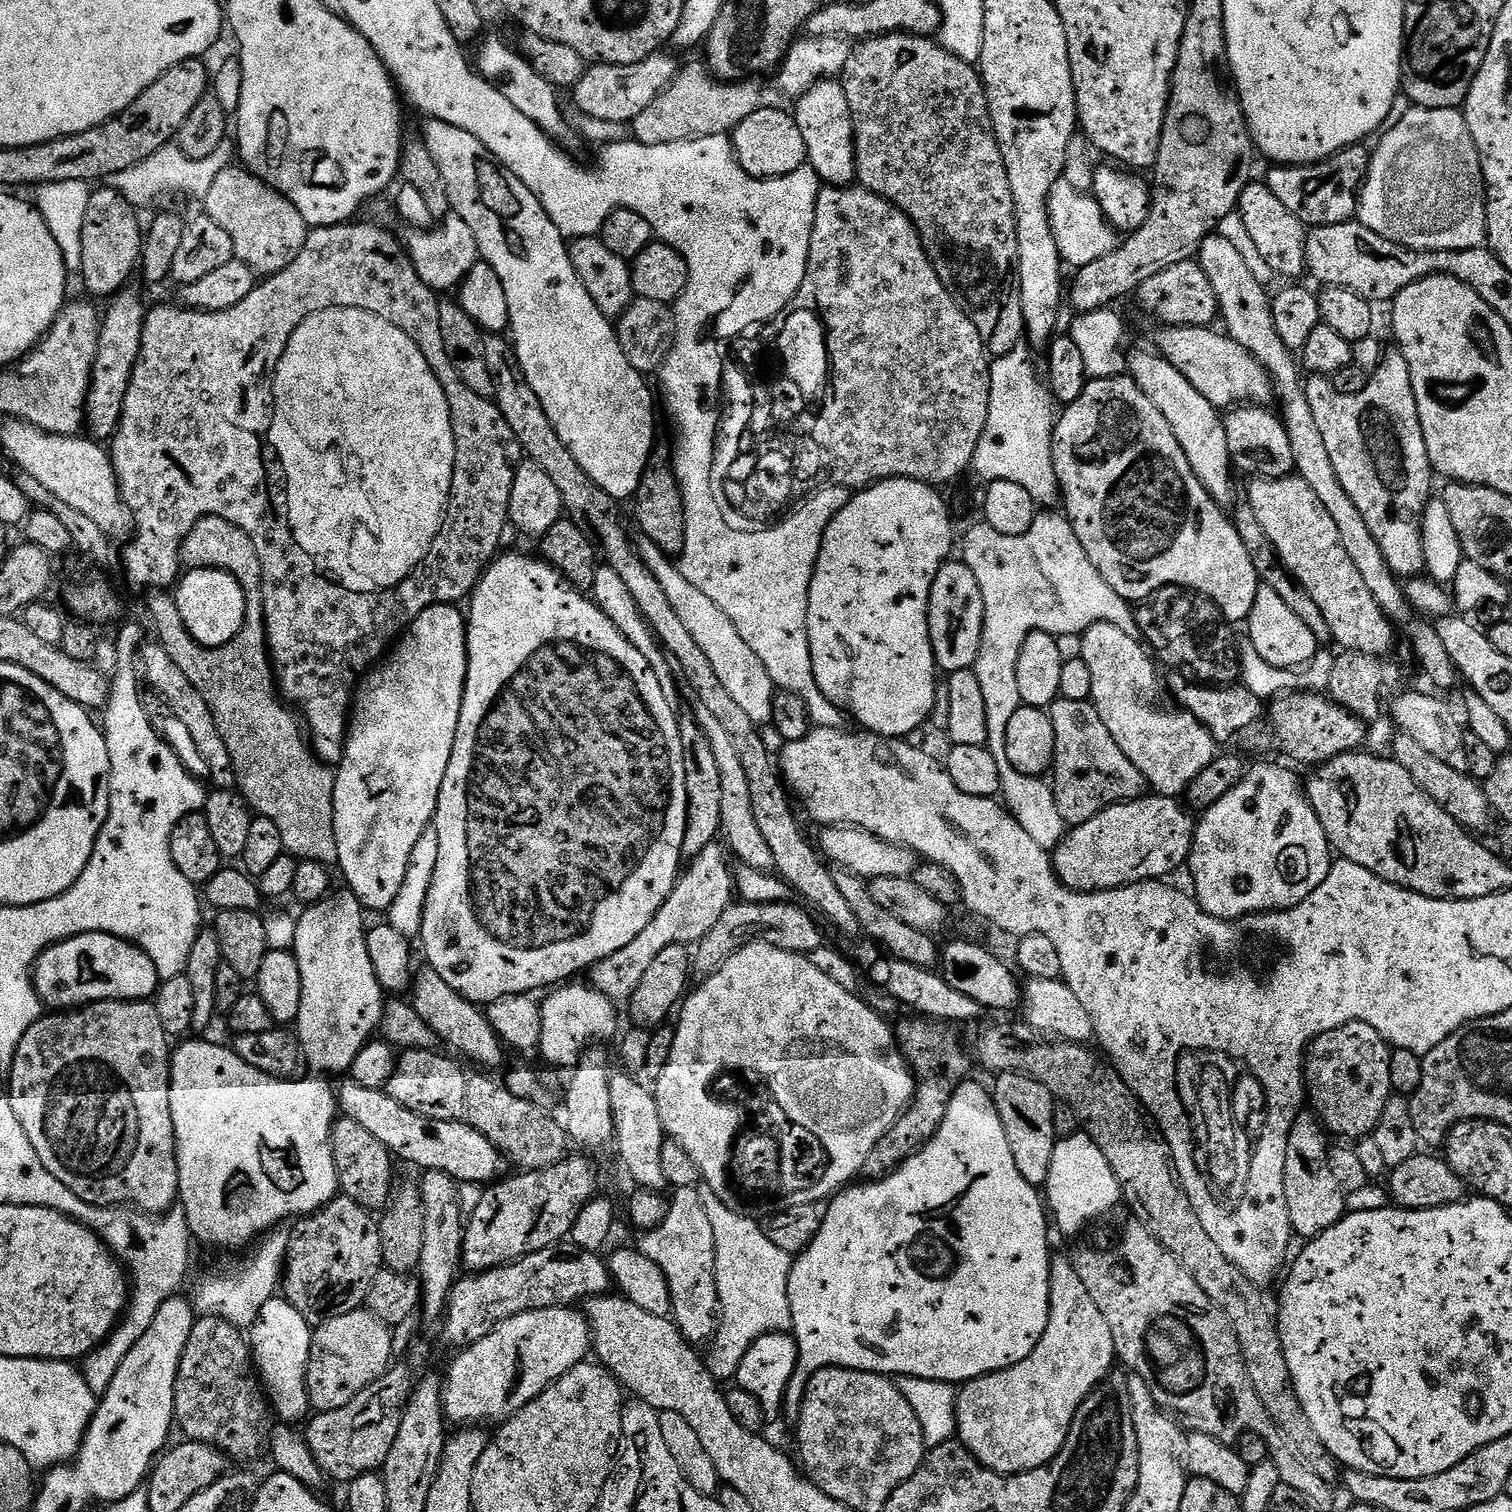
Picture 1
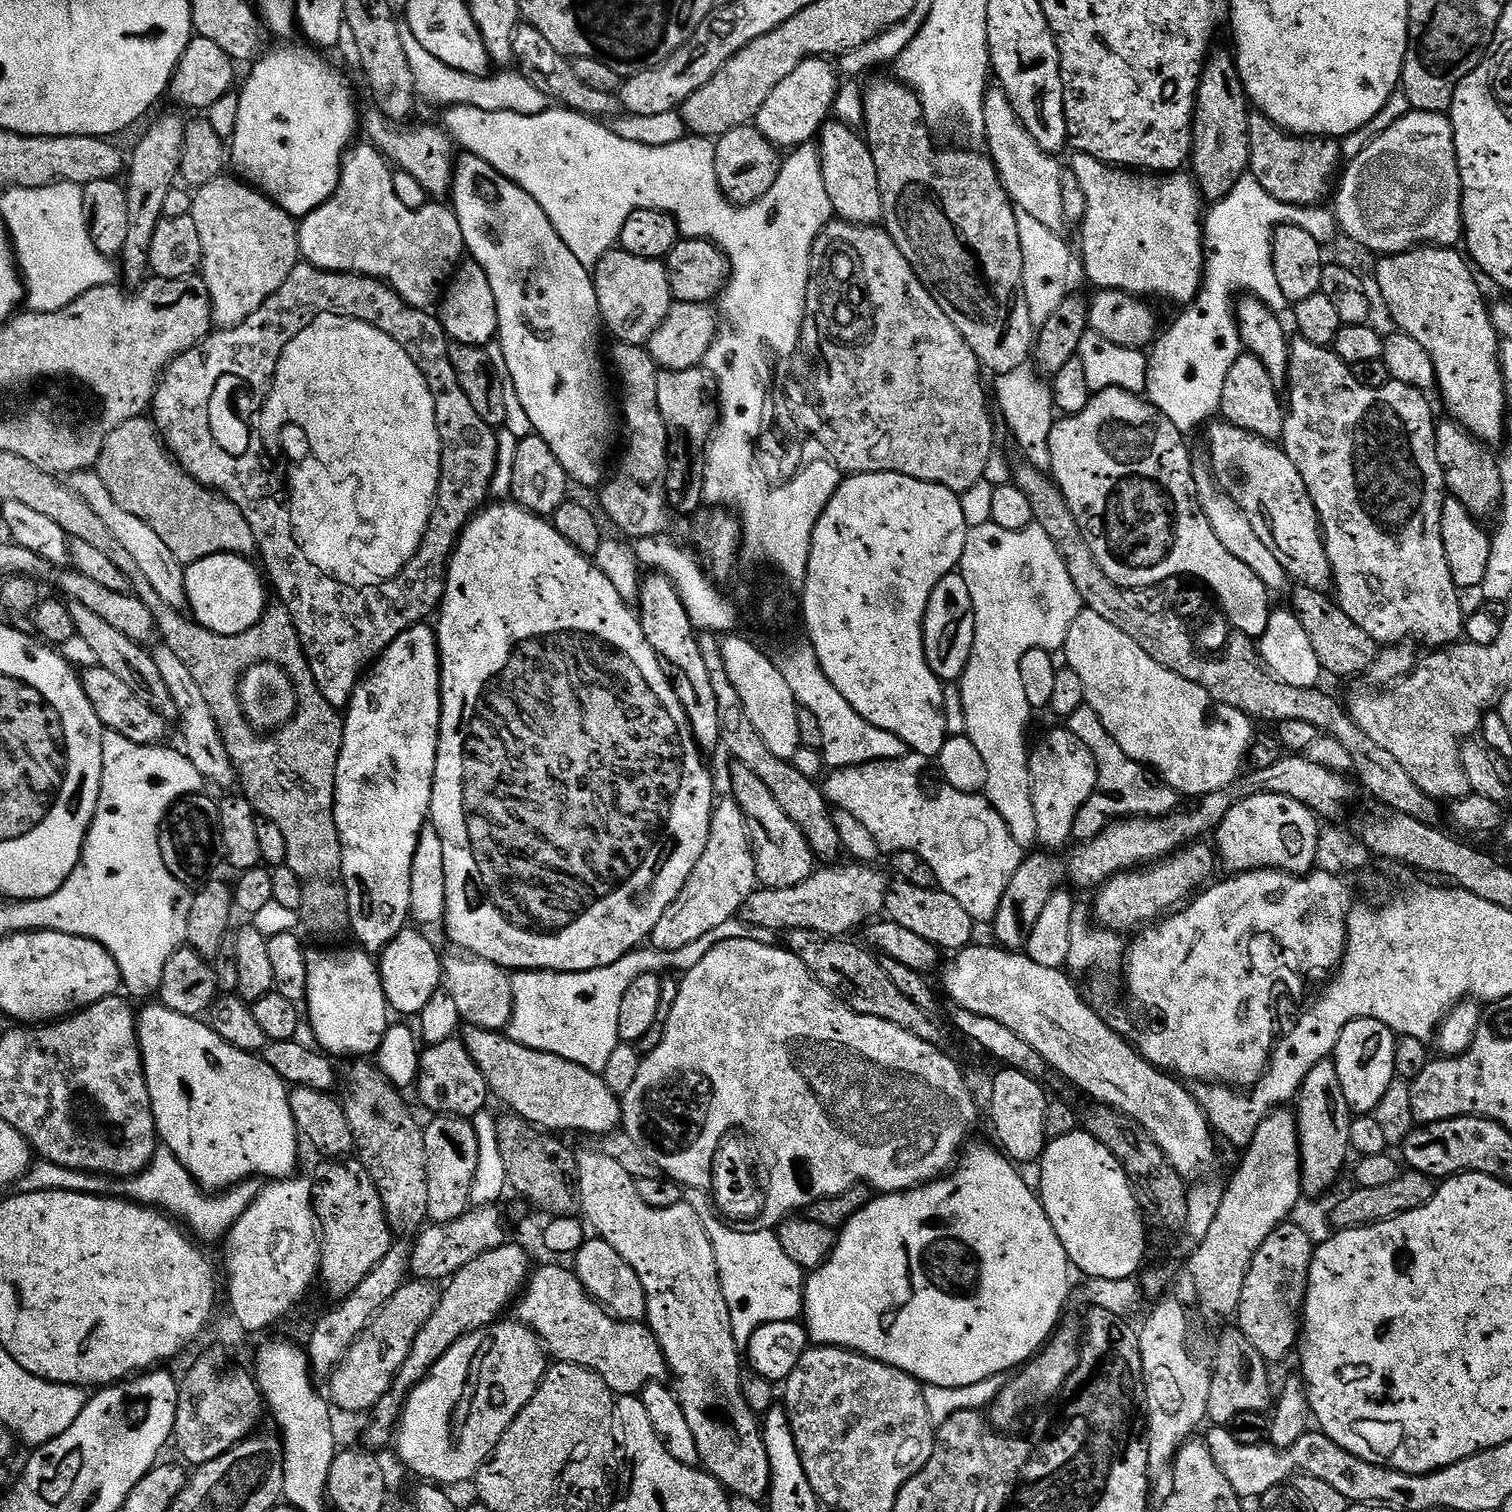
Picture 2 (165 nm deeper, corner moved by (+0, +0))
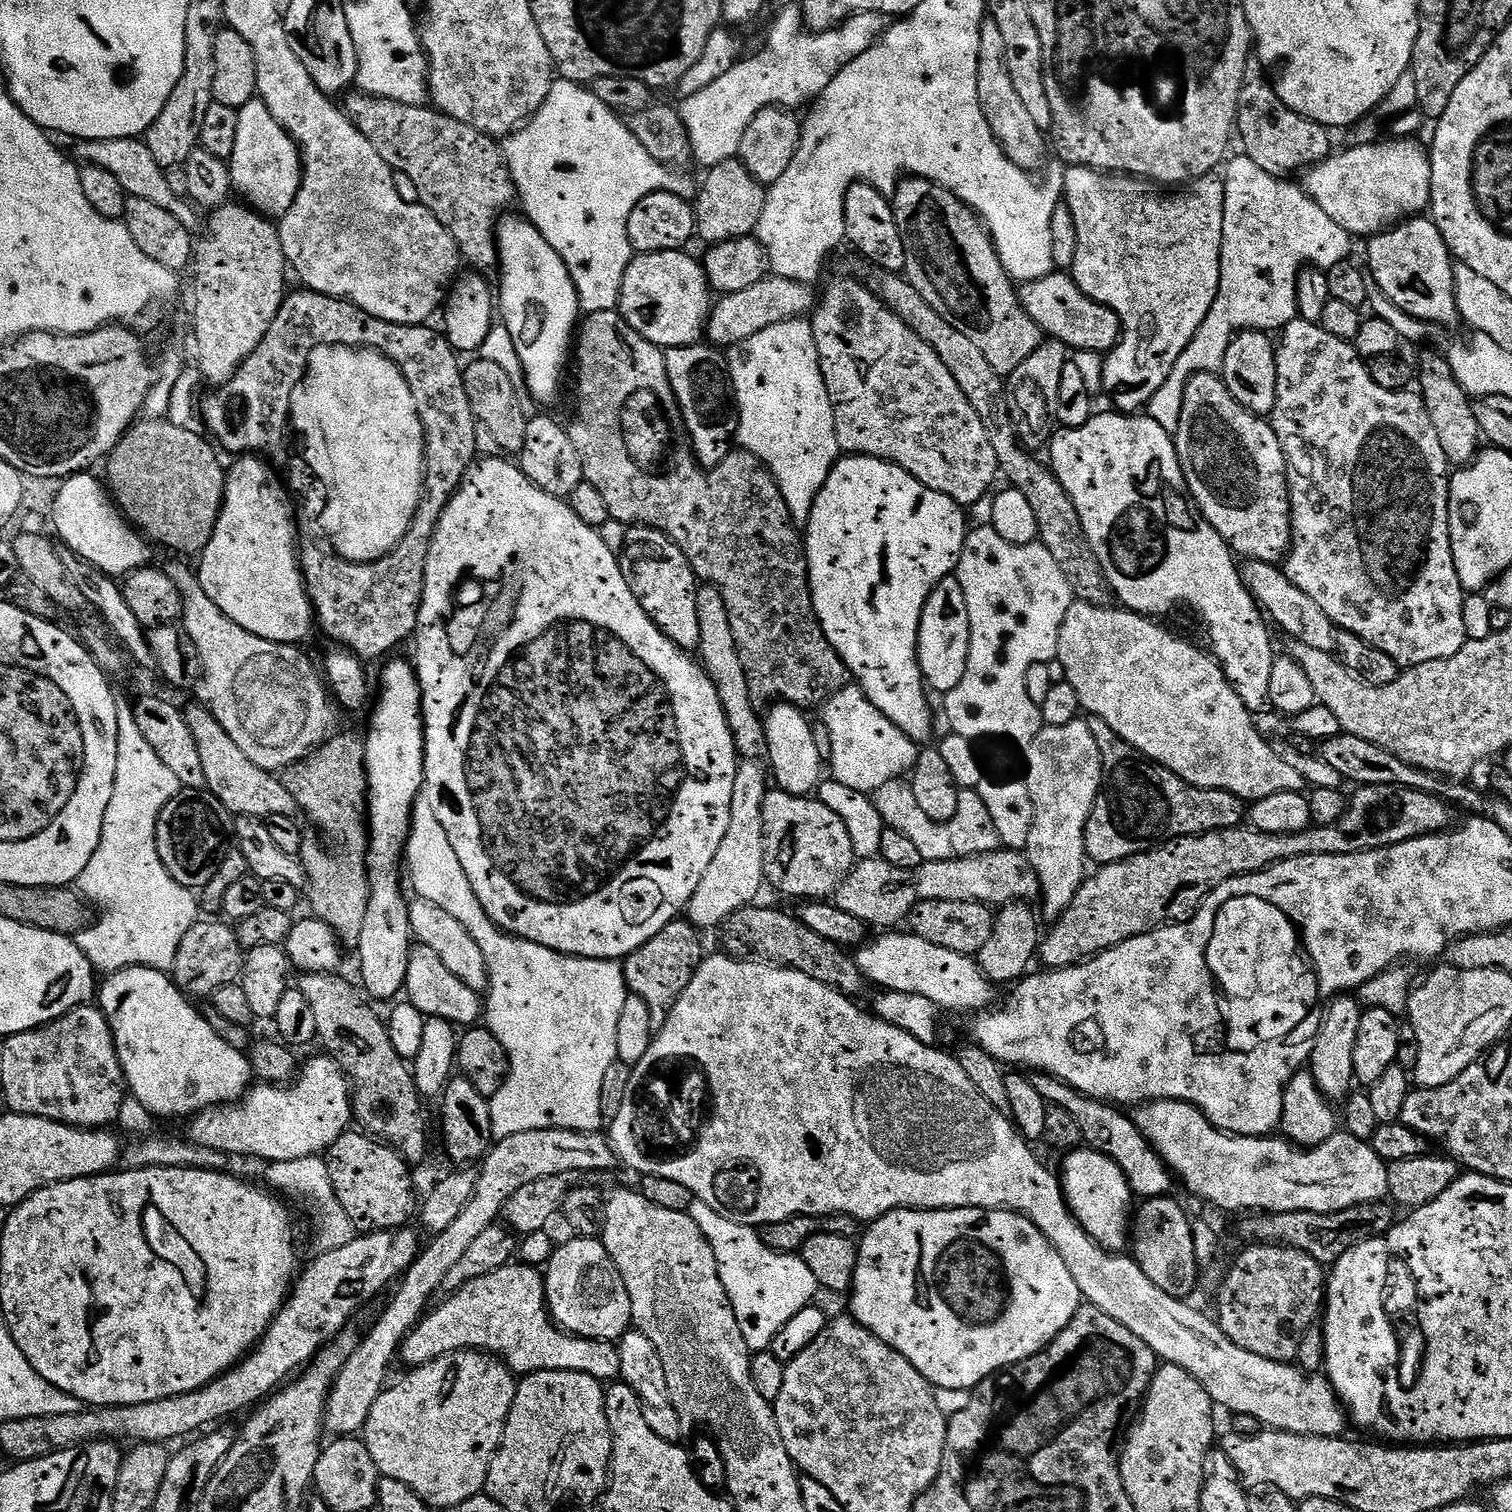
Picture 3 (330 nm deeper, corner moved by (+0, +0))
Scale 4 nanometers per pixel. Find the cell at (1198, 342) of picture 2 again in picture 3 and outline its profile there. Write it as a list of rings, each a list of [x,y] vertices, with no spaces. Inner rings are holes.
[[[1243,154],[1233,155],[1222,172],[1224,181],[1224,217],[1222,218],[1222,258],[1220,259],[1220,285],[1214,298],[1210,314],[1198,326],[1198,334],[1182,350],[1182,358],[1174,366],[1170,378],[1166,378],[1161,392],[1154,394],[1146,405],[1147,415],[1162,426],[1163,432],[1175,433],[1180,421],[1179,411],[1164,412],[1166,396],[1179,398],[1184,395],[1186,386],[1196,374],[1203,372],[1219,373],[1224,367],[1226,350],[1236,333],[1247,331],[1281,331],[1290,321],[1297,319],[1297,275],[1305,264],[1321,270],[1333,268],[1338,262],[1349,259],[1353,254],[1354,238],[1342,230],[1328,214],[1318,206],[1318,202],[1299,183],[1288,178],[1271,176]]]

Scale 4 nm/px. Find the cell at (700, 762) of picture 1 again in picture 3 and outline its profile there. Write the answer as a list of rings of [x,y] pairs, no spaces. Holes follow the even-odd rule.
[[[632,526],[627,529],[624,544],[628,549],[619,553],[620,569],[626,578],[626,586],[638,598],[642,610],[674,642],[685,650],[698,649],[698,581],[686,554],[666,534],[657,528]]]

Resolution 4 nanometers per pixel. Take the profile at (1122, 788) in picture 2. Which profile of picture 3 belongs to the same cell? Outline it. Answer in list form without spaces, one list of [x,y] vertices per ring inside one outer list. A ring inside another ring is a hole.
[[[1097,716],[1087,717],[1090,734],[1094,734],[1094,742],[1098,742],[1100,757],[1104,763],[1104,784],[1101,787],[1096,804],[1092,808],[1090,818],[1084,831],[1084,851],[1093,865],[1103,866],[1149,852],[1169,840],[1177,840],[1183,836],[1200,836],[1204,832],[1217,832],[1223,828],[1239,828],[1246,820],[1245,801],[1239,800],[1234,794],[1199,788],[1166,770],[1161,764],[1153,764],[1151,760],[1139,755],[1125,740],[1118,738],[1106,722]]]

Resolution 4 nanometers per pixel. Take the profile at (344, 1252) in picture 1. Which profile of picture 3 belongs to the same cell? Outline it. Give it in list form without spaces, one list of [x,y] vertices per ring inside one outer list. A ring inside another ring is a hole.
[[[349,1130],[328,1147],[326,1161],[334,1194],[361,1233],[399,1230],[411,1221],[408,1220],[411,1216],[413,1219],[417,1215],[418,1196],[416,1200],[411,1180],[413,1169],[389,1144],[381,1144],[363,1131]]]

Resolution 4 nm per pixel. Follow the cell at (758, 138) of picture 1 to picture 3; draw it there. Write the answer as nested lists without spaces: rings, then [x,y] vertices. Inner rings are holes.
[[[733,158],[707,169],[704,185],[694,199],[696,209],[696,236],[705,240],[705,245],[721,244],[753,235],[762,218],[762,210],[768,197],[765,185],[759,184],[746,170],[739,159]]]

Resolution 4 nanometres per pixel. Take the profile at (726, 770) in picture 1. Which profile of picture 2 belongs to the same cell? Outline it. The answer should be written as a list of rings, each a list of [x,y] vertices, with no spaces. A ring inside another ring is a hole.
[[[733,763],[731,767],[732,792],[730,792],[730,796],[731,799],[738,802],[738,806],[748,819],[748,831],[752,834],[752,853],[756,863],[757,881],[766,888],[789,888],[798,886],[800,882],[806,882],[818,868],[818,857],[813,852],[810,842],[806,842],[802,830],[786,815],[786,810],[782,810],[782,806],[778,806],[778,802],[774,802],[774,794],[770,794],[770,786],[766,786],[762,782],[762,778],[758,778],[758,774],[746,770],[746,766],[741,764]]]

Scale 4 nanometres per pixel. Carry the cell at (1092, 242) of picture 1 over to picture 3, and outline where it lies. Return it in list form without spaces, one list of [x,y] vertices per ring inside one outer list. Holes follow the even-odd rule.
[[[991,18],[985,19],[980,26],[978,42],[978,102],[982,106],[982,114],[990,126],[993,136],[1000,144],[1001,150],[1014,162],[1014,166],[1025,172],[1035,173],[1035,168],[1044,160],[1045,133],[1034,126],[1026,105],[1014,91],[1014,81],[1010,78],[1010,70],[1006,66],[1006,42]]]

